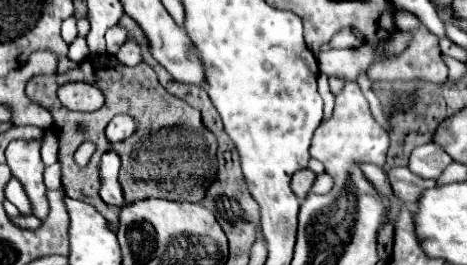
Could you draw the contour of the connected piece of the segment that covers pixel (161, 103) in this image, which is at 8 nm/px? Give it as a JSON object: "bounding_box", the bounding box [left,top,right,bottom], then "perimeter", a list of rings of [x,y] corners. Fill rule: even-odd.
{"bounding_box":[26,53,216,223],"perimeter":[[[102,53],[102,55],[88,55],[80,69],[70,75],[38,75],[26,85],[28,99],[36,101],[44,109],[48,109],[54,117],[54,129],[60,135],[60,149],[58,149],[58,161],[62,163],[62,187],[68,197],[80,199],[88,205],[92,205],[108,223],[118,223],[118,207],[108,207],[100,195],[98,195],[98,163],[100,157],[106,151],[116,151],[122,159],[122,169],[120,169],[120,185],[124,191],[124,203],[132,203],[136,199],[168,199],[168,201],[188,201],[188,203],[198,203],[208,185],[216,179],[216,139],[214,135],[202,125],[200,113],[190,107],[186,101],[180,101],[178,97],[168,95],[168,91],[158,83],[156,73],[146,65],[140,63],[136,69],[120,65],[114,55]],[[88,63],[94,67],[94,79],[100,87],[102,83],[102,93],[106,97],[104,105],[98,111],[92,113],[76,113],[66,109],[56,91],[62,83],[68,83],[68,79],[76,79],[82,75],[88,75]],[[118,113],[128,113],[136,119],[138,131],[120,143],[110,143],[104,135],[104,129],[108,121],[118,115]],[[82,141],[92,141],[96,145],[96,151],[90,159],[90,163],[80,169],[72,155],[76,147]]]}

